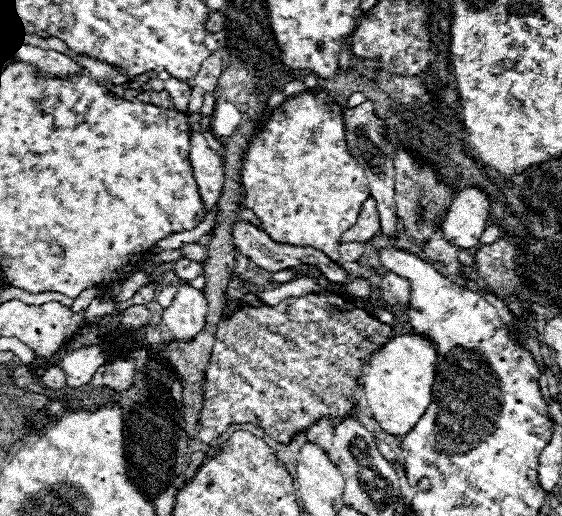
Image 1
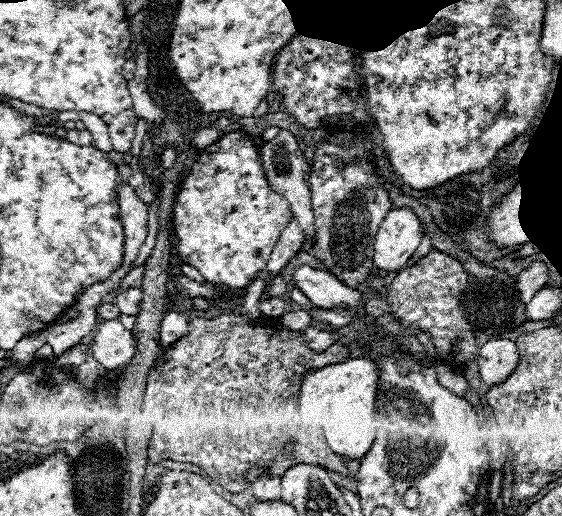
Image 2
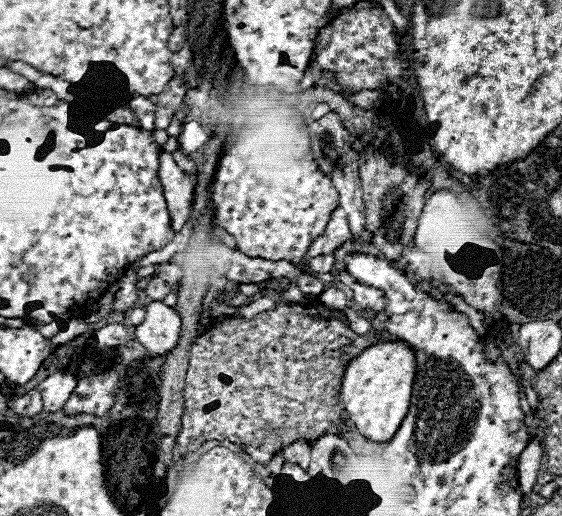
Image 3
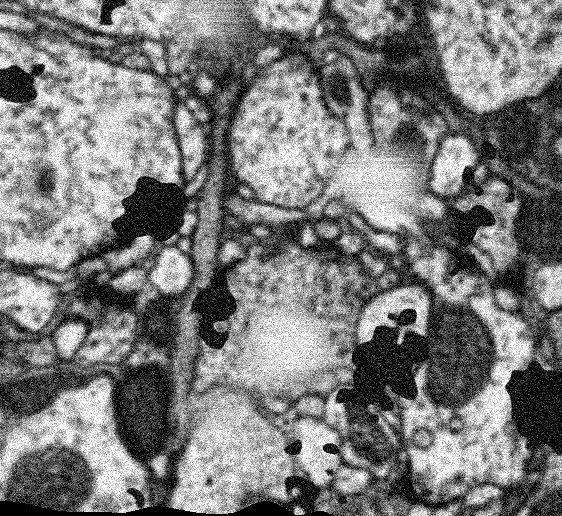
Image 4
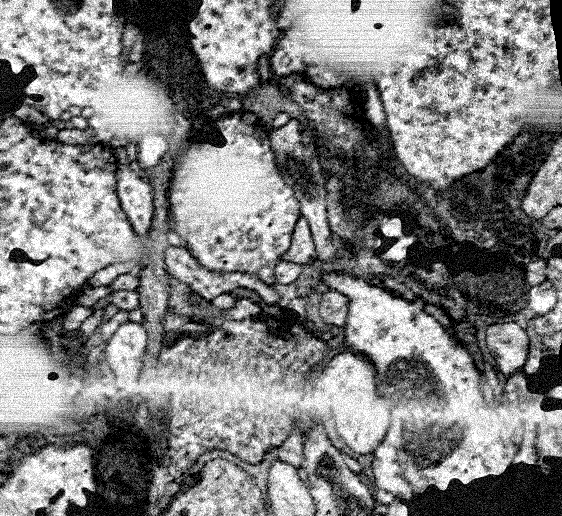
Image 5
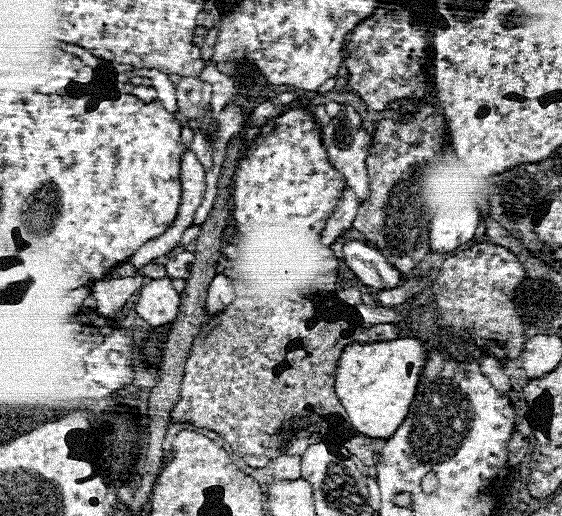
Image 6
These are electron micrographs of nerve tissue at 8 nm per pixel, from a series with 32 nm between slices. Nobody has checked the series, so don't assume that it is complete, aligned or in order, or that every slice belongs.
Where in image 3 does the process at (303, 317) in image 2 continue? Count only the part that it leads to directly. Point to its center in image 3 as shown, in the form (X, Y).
(335, 299)

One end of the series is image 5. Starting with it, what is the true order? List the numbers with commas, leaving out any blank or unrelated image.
5, 1, 3, 4, 2, 6

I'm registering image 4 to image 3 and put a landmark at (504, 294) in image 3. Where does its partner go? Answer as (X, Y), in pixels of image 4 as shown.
(518, 238)

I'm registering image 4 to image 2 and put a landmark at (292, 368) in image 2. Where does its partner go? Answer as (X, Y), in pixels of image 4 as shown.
(349, 291)

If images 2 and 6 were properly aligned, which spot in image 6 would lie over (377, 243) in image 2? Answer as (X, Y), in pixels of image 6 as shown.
(432, 228)

